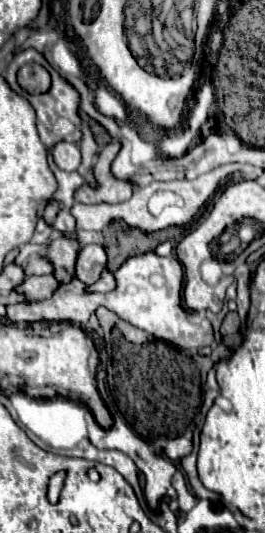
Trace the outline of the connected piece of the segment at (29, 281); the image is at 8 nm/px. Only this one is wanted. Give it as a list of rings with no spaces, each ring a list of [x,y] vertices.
[[[27,276],[25,282],[17,290],[23,292],[27,296],[27,300],[37,302],[37,300],[49,298],[55,292],[57,284],[59,282],[55,280],[55,276]]]

